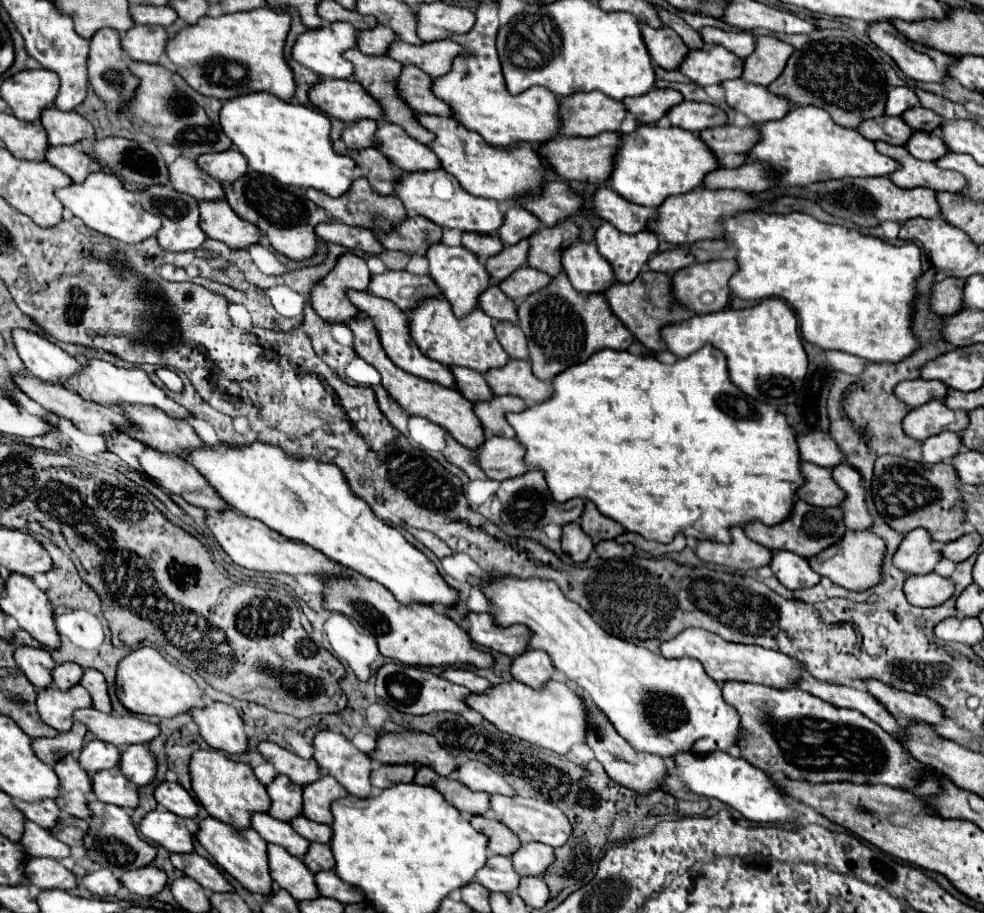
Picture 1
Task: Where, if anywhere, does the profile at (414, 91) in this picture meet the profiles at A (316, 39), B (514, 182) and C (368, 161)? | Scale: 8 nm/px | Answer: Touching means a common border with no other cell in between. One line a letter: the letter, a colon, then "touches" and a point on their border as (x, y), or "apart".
A: apart
B: touches (432, 114)
C: apart

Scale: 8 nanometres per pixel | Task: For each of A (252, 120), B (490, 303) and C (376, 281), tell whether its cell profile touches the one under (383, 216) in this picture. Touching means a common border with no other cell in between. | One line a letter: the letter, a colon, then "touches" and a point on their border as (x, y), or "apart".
A: touches (328, 193)
B: apart
C: apart

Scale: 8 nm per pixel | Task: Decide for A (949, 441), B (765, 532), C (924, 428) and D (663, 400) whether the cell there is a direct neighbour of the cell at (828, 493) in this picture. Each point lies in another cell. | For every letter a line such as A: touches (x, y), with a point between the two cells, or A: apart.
A: apart
B: touches (815, 505)
C: apart
D: touches (802, 479)

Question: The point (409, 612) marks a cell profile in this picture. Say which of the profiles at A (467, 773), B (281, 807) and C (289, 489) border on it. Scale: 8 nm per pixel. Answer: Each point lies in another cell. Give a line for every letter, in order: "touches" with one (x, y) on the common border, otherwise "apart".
A: apart
B: apart
C: touches (393, 594)

